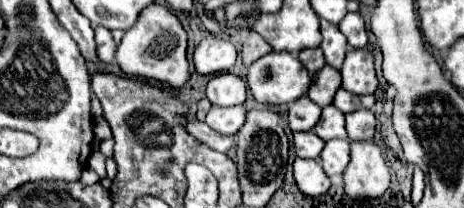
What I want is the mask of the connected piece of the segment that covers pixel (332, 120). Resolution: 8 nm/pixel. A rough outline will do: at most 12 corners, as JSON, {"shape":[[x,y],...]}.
{"shape":[[326,106],[314,132],[322,140],[348,138],[344,114]]}

